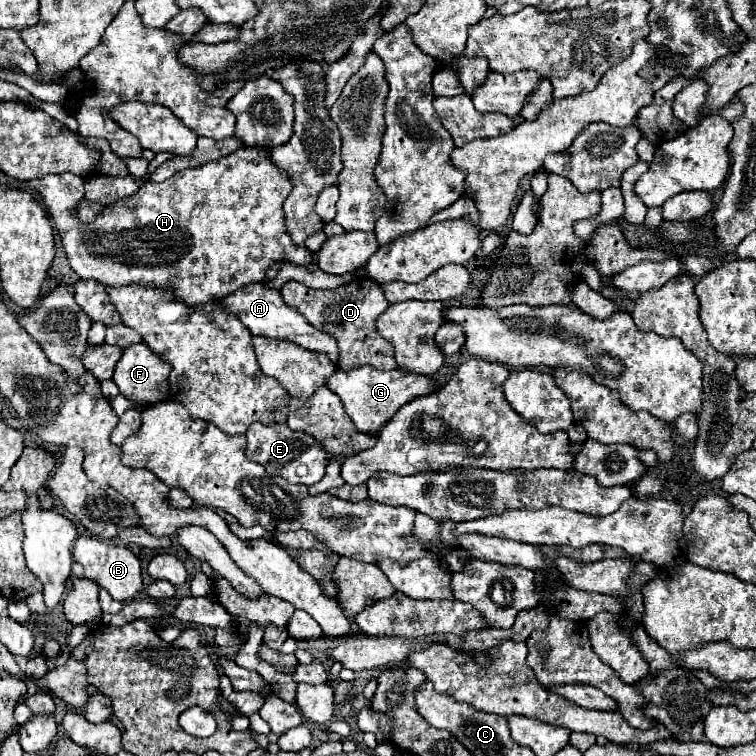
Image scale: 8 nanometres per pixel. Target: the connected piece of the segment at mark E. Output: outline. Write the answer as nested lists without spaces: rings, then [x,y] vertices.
[[[253,422],[245,436],[247,436],[247,448],[245,448],[247,458],[263,464],[269,474],[283,476],[291,484],[305,484],[305,486],[311,486],[325,476],[325,468],[329,464],[329,452],[325,452],[317,442],[317,438],[313,438],[311,434],[291,430],[287,422],[273,422],[273,424]]]

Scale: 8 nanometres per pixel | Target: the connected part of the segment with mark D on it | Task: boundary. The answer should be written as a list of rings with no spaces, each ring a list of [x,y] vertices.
[[[357,276],[345,286],[339,286],[335,290],[313,290],[307,288],[301,282],[287,282],[279,290],[287,306],[293,306],[299,314],[303,314],[317,330],[331,334],[339,342],[339,352],[341,352],[341,364],[337,364],[339,370],[349,370],[349,368],[359,368],[363,364],[369,364],[373,368],[397,368],[395,358],[393,358],[393,346],[379,336],[375,328],[375,320],[389,302],[385,300],[381,286],[373,280],[365,280],[365,276]]]

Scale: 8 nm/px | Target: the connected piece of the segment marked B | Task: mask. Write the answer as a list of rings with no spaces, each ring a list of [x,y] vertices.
[[[81,536],[75,542],[75,550],[73,550],[73,558],[75,562],[79,562],[85,570],[85,578],[97,582],[101,588],[105,588],[113,600],[119,602],[131,602],[135,600],[135,596],[139,594],[141,586],[143,586],[143,578],[141,578],[141,560],[125,546],[119,544],[111,544],[111,542],[103,542],[99,538],[87,538]]]

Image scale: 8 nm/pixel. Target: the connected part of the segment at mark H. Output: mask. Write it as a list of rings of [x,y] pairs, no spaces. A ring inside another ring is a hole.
[[[239,148],[201,168],[181,170],[161,184],[147,180],[133,196],[109,204],[93,224],[81,224],[77,220],[75,204],[84,197],[83,178],[66,172],[61,176],[29,180],[27,184],[47,204],[61,234],[69,264],[81,280],[91,278],[105,286],[127,286],[135,282],[169,286],[181,302],[201,304],[221,300],[247,284],[263,282],[267,268],[275,262],[293,262],[297,266],[309,266],[313,262],[313,254],[305,246],[293,244],[285,226],[283,202],[293,188],[291,180],[283,170],[271,164],[271,156],[259,148]]]

